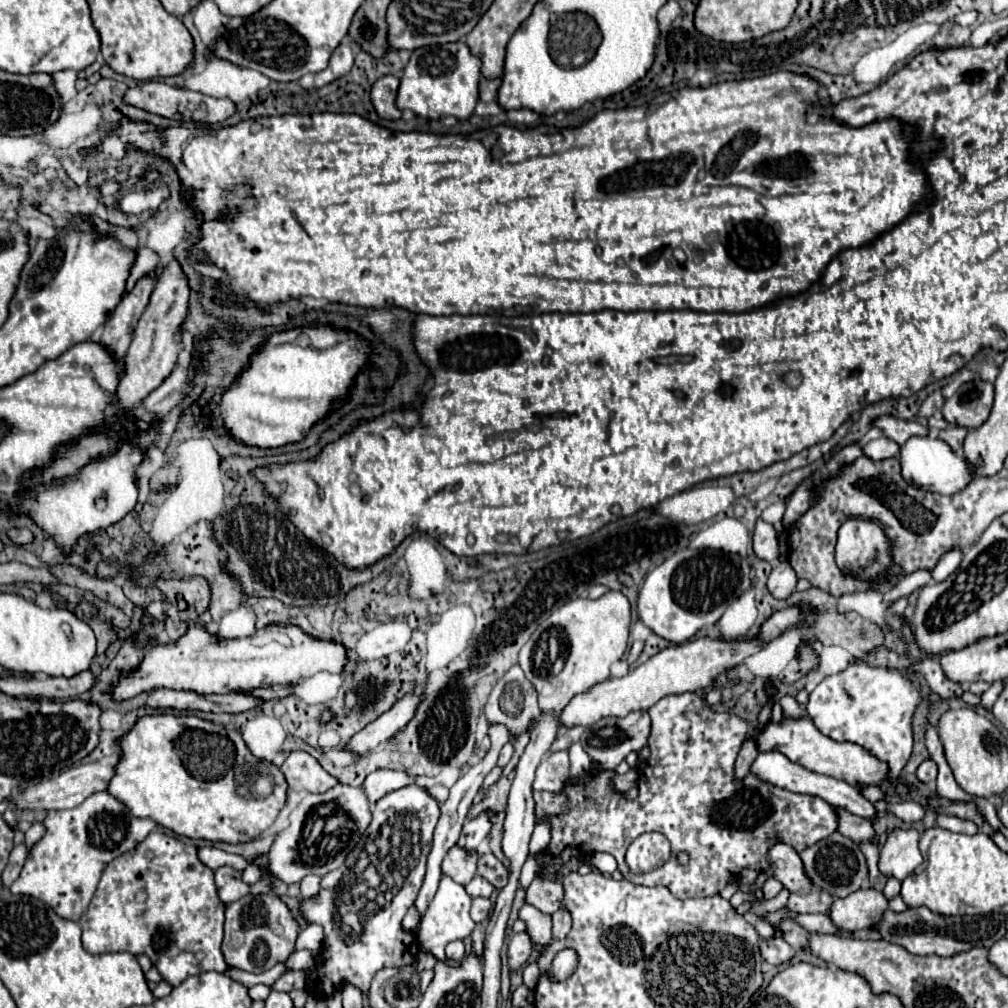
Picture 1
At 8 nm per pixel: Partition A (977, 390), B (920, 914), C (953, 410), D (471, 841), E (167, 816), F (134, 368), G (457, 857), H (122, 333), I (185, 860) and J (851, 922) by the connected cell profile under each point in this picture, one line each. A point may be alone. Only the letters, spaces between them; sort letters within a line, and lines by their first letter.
A C
B
D
E
F
G
H
I
J

